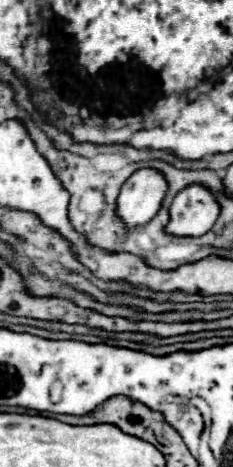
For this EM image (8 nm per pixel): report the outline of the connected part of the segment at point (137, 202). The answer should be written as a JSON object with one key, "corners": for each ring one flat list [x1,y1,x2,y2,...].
{"corners":[[146,167,132,173,132,177,122,185,116,215,126,225,144,225,160,209,168,191,168,181,162,171]]}

